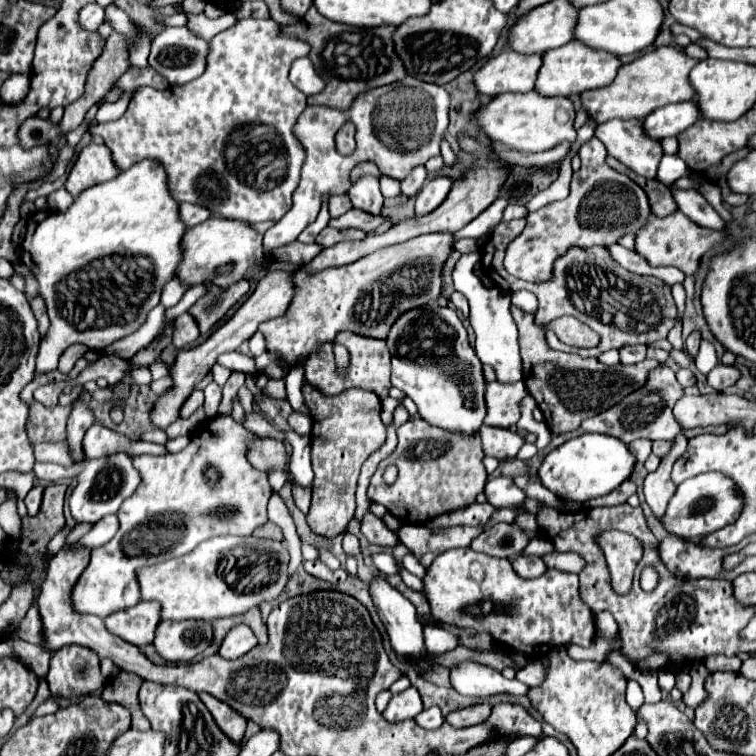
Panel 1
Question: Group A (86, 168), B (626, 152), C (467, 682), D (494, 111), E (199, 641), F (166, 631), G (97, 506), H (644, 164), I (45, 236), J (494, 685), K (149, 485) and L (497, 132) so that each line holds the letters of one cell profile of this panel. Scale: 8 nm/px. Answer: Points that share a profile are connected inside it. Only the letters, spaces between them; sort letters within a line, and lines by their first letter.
A
B H
C J
D L
E F
G
I
K

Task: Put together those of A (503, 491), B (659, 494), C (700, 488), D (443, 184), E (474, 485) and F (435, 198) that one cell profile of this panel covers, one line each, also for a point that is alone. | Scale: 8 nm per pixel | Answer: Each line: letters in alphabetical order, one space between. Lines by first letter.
A
B
C
D F
E

